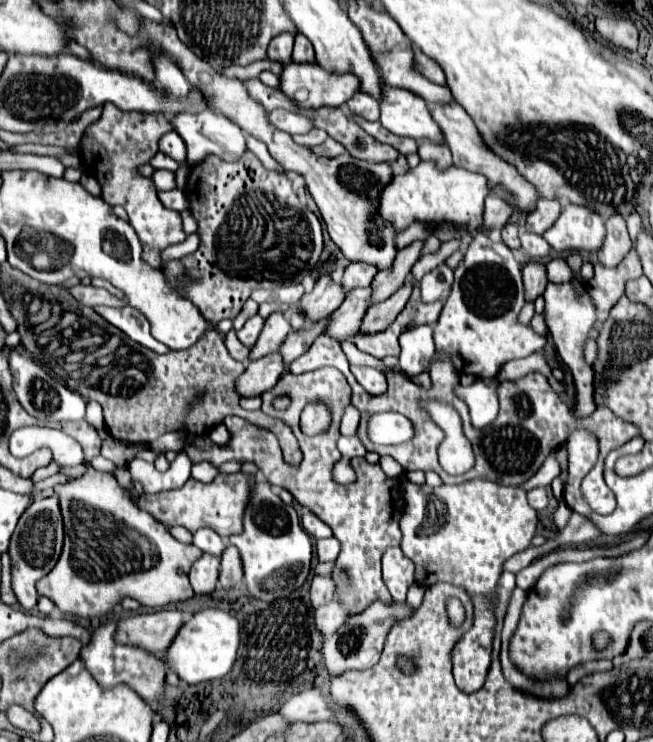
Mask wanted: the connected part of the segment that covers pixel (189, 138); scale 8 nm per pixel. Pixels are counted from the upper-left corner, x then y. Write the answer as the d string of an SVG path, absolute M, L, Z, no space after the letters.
M205 108L205 110L197 112L197 114L191 114L191 112L175 114L171 118L171 124L173 124L175 132L187 144L187 164L189 166L197 166L209 154L217 154L219 158L233 160L233 158L239 158L247 150L243 130L235 122L231 122L231 118L227 118L227 116L219 114L219 112L213 112L211 108Z

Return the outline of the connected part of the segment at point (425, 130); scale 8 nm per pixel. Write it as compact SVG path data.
M383 86L381 88L381 98L377 100L381 108L381 124L391 130L397 136L409 136L409 138L433 138L443 140L441 128L433 122L427 104L421 96L393 88L393 86Z

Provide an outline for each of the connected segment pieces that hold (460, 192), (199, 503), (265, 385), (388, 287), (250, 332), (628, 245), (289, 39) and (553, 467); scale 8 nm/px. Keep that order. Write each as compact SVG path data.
M419 162L417 168L397 174L393 182L381 194L379 214L393 222L393 228L399 232L413 222L431 222L431 224L465 224L469 234L481 228L483 224L483 200L489 194L487 178L469 172L457 166L441 170L435 162Z
M243 472L227 476L217 474L215 480L209 484L191 478L189 482L185 482L185 486L161 494L145 494L145 496L133 494L135 502L165 526L185 526L191 532L201 526L209 526L223 538L243 532L243 516L251 496L253 496L253 478L249 474L245 476Z
M273 352L265 358L253 360L247 364L247 370L237 380L241 396L257 396L269 390L285 372L285 362L279 352Z
M417 240L417 242L397 250L397 256L395 256L391 268L385 268L385 270L377 272L377 276L371 282L371 286L375 290L373 304L381 302L381 300L387 300L397 288L401 288L401 282L405 282L405 278L409 276L413 264L421 258L423 246L425 246L425 242Z
M259 314L253 316L253 318L249 318L247 324L237 332L237 338L239 338L247 348L253 348L253 344L257 342L257 338L259 338L259 334L261 334L261 330L263 330L263 324L265 324L265 320L263 320Z
M613 214L611 218L607 218L605 228L607 228L607 236L601 250L597 250L597 258L603 266L611 268L623 260L623 256L633 248L633 242L627 234L627 226L621 214Z
M283 32L283 34L275 36L269 44L267 56L271 60L279 60L279 62L287 64L291 60L291 52L293 52L293 38L295 38L295 34L291 34L291 32Z
M551 452L551 454L545 458L543 466L539 468L539 472L537 472L533 478L529 478L529 482L525 482L525 486L521 486L521 488L533 490L533 488L537 488L537 486L549 486L559 474L561 474L561 464L559 464L559 460L555 458L555 452Z

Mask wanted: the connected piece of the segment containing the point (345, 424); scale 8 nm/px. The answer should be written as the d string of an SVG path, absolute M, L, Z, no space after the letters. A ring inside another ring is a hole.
M346 407L343 418L341 418L341 434L343 436L353 436L357 426L359 426L359 412L352 407Z

